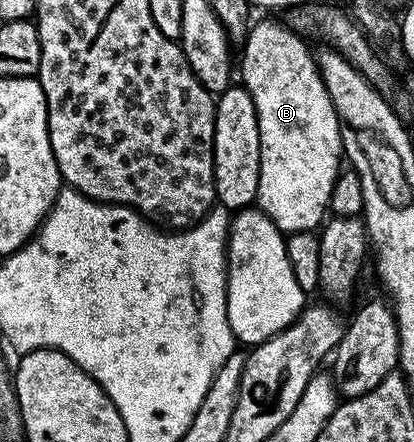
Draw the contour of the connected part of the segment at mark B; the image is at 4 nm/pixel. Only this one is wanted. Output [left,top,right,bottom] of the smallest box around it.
[240,21,344,236]

